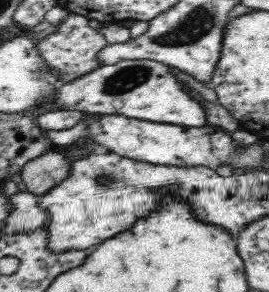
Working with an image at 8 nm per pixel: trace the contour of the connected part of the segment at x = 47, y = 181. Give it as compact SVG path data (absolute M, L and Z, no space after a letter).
M48 150L45 154L26 162L20 171L26 190L36 195L49 192L70 176L68 155Z

